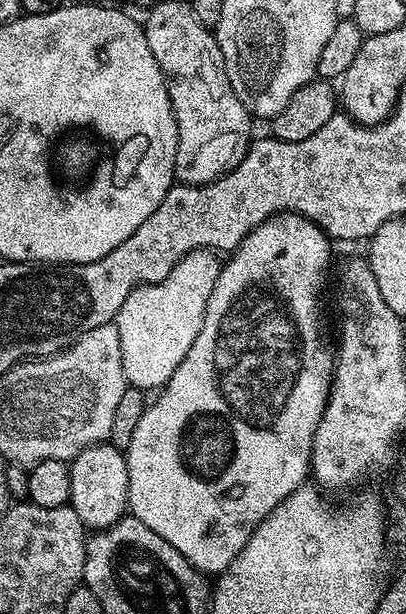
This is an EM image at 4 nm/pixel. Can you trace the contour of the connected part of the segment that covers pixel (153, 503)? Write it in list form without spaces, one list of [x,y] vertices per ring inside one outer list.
[[[276,214],[257,226],[223,261],[216,288],[212,288],[212,296],[208,296],[208,308],[204,312],[204,324],[200,324],[200,336],[196,336],[192,348],[188,348],[188,356],[180,360],[180,368],[172,372],[160,400],[147,405],[144,416],[140,416],[140,424],[136,424],[136,432],[132,432],[132,440],[124,447],[128,464],[129,513],[148,524],[156,536],[164,536],[164,540],[168,540],[168,544],[172,544],[180,556],[187,558],[207,576],[223,574],[232,560],[240,556],[254,529],[285,498],[299,490],[311,473],[312,440],[316,436],[316,424],[320,424],[320,416],[324,416],[324,408],[328,404],[336,357],[335,347],[331,339],[330,342],[326,339],[326,330],[322,327],[322,302],[318,299],[322,281],[326,278],[326,265],[330,262],[330,246],[332,242],[326,233],[315,222],[301,218],[299,214]]]

